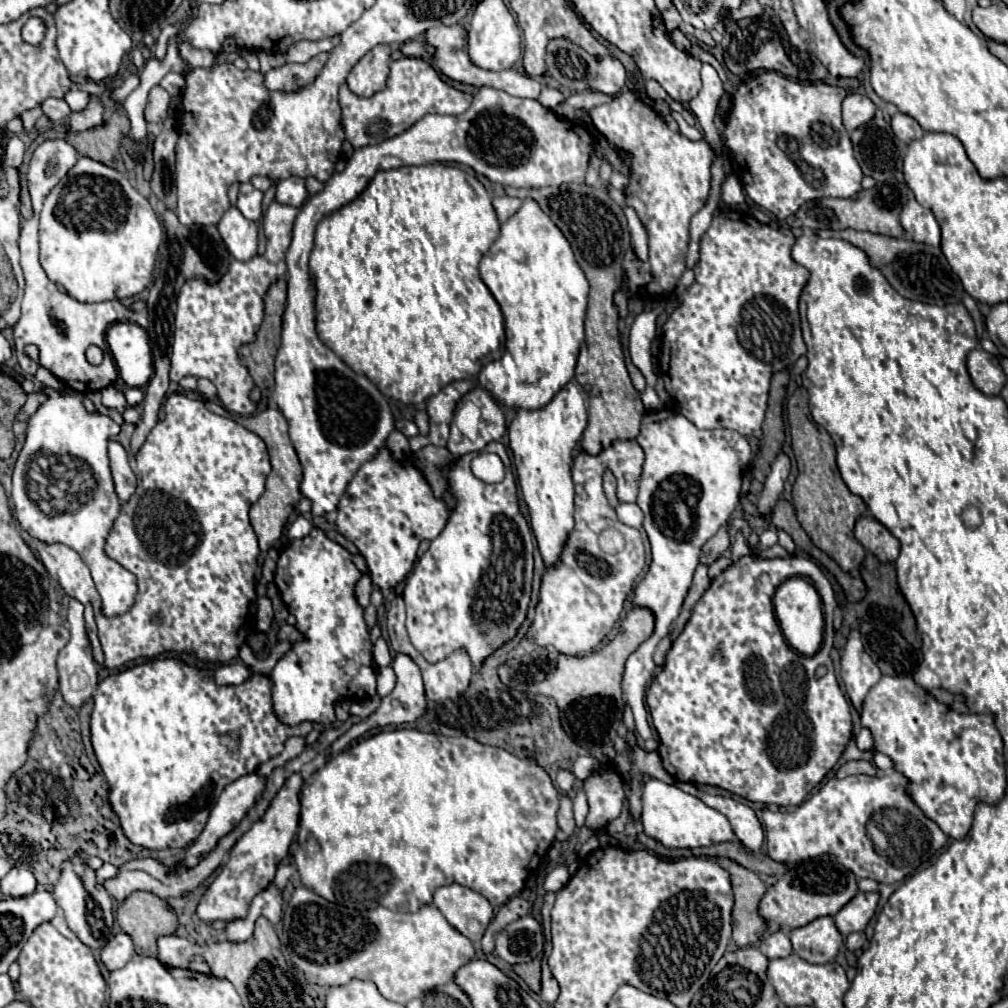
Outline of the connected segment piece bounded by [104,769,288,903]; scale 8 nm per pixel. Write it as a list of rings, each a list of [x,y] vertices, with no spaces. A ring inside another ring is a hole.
[[[276,769],[276,771],[266,779],[266,791],[264,791],[262,797],[258,799],[258,803],[248,811],[248,815],[246,815],[228,835],[224,835],[224,837],[216,843],[216,847],[214,847],[214,851],[210,851],[210,855],[204,855],[204,857],[198,861],[198,867],[182,867],[182,863],[168,865],[168,863],[158,861],[158,859],[152,859],[152,857],[132,859],[132,861],[126,861],[124,865],[118,867],[118,875],[114,875],[112,879],[106,879],[106,881],[104,881],[106,891],[108,891],[118,903],[122,903],[122,901],[126,899],[126,895],[132,893],[132,891],[150,891],[150,893],[154,893],[154,895],[158,895],[158,897],[162,897],[162,899],[168,899],[168,897],[172,897],[172,895],[184,895],[184,893],[196,889],[196,887],[222,863],[222,859],[226,857],[226,853],[228,853],[228,851],[232,849],[232,845],[252,827],[252,823],[258,821],[258,819],[266,813],[266,807],[270,805],[270,801],[274,799],[274,795],[278,793],[278,789],[282,787],[282,783],[284,783],[286,777],[288,777],[288,773],[286,773],[284,769]]]

